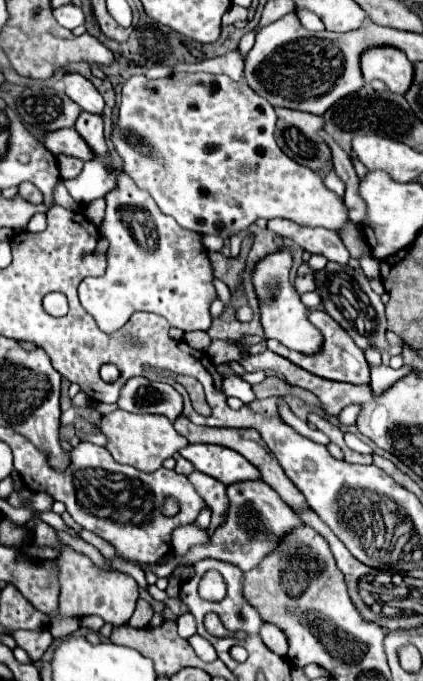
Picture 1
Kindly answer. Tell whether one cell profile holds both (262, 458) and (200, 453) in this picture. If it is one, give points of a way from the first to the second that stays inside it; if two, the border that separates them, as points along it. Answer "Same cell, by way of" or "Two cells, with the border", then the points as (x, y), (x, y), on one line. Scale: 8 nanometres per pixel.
Two cells, with the border (188, 443), (216, 444), (235, 450), (235, 452), (239, 452), (241, 456), (244, 456), (259, 470), (261, 479)

